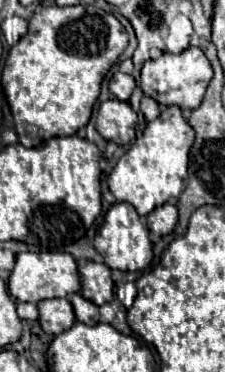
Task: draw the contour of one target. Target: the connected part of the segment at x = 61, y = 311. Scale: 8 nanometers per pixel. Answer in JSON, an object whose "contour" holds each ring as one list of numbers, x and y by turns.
{"contour":[[67,298,41,300,37,306,39,306,41,328,47,334,57,336,75,324,75,312,73,312,73,306]]}

